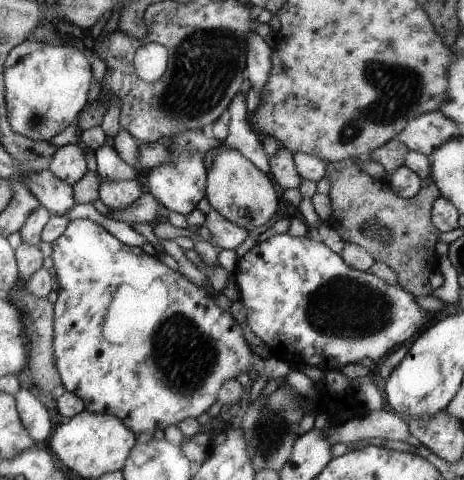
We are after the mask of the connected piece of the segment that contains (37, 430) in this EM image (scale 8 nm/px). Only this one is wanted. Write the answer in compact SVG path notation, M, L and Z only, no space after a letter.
M21 388L16 396L24 425L36 444L45 441L50 436L50 410L32 389Z

